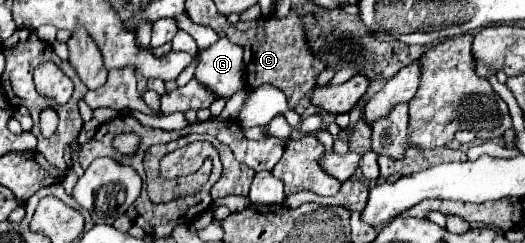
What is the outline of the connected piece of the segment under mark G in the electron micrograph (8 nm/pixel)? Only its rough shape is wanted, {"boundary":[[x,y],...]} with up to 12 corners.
{"boundary":[[226,36],[197,52],[195,78],[223,98],[245,86]]}

